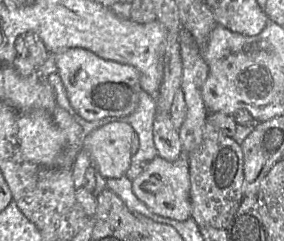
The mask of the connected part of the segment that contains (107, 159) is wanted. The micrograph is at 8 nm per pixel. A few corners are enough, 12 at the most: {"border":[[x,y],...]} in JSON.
{"border":[[109,122],[83,138],[92,166],[108,178],[131,164],[134,129]]}

